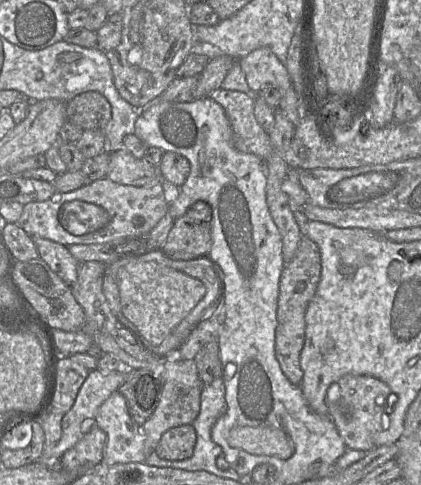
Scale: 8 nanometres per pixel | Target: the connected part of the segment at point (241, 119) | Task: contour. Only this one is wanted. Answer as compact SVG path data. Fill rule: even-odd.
M219 88L210 96L224 109L233 131L234 147L266 160L273 148L270 135L255 118L254 100L248 94Z

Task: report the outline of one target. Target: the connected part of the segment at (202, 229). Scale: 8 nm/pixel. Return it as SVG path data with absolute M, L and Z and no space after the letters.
M190 208L186 214L176 219L162 247L164 253L176 261L186 261L207 256L212 246L211 225L198 219L198 210Z

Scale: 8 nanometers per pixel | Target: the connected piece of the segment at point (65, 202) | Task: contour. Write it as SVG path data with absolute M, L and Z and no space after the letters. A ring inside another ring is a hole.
M104 177L71 192L57 193L48 200L25 204L16 223L31 236L49 239L67 247L73 244L102 244L113 240L125 243L147 236L168 211L169 203L162 180L153 185L131 186Z

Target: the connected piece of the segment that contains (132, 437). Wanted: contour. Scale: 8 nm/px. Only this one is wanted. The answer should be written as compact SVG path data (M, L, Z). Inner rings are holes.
M113 392L97 409L95 421L107 435L101 467L108 468L117 463L145 462L142 426L132 420L122 394Z

